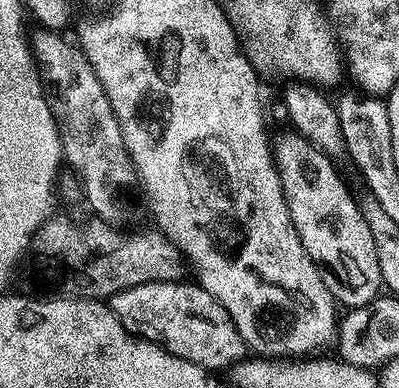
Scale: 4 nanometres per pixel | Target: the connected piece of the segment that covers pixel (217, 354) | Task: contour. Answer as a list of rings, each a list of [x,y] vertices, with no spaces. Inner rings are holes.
[[[187,282],[142,283],[136,287],[119,291],[109,300],[111,312],[118,317],[121,325],[125,325],[125,329],[129,333],[139,336],[140,339],[158,343],[166,347],[169,353],[173,353],[185,361],[193,361],[197,365],[207,368],[208,372],[222,372],[222,367],[227,367],[230,363],[238,364],[248,354],[247,346],[243,344],[241,333],[237,333],[229,313],[225,313],[223,306],[198,282]]]

